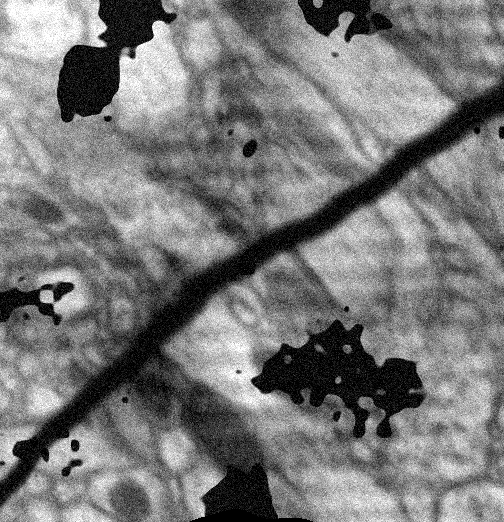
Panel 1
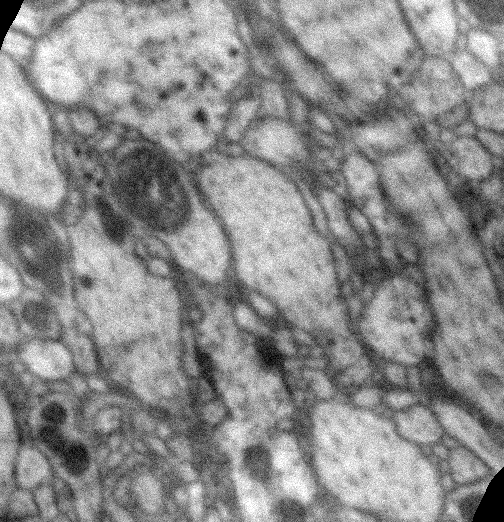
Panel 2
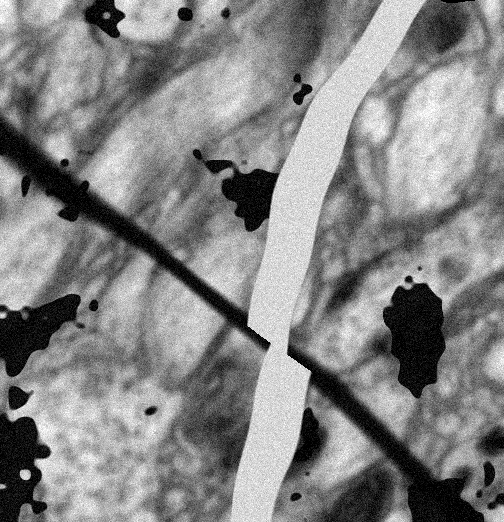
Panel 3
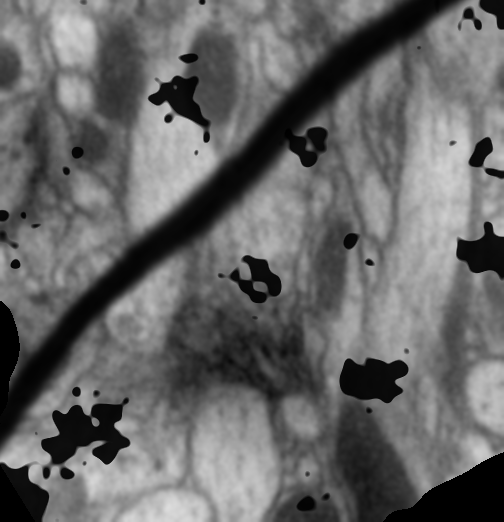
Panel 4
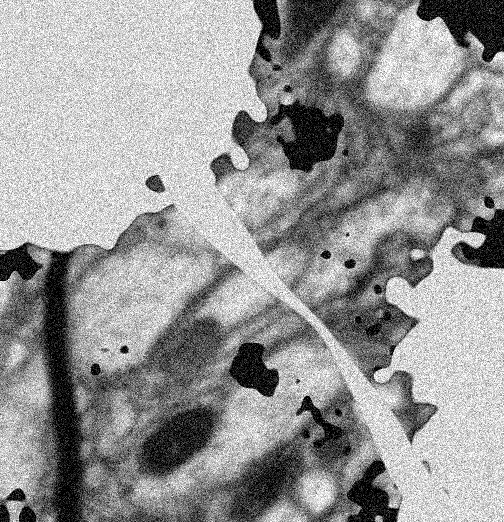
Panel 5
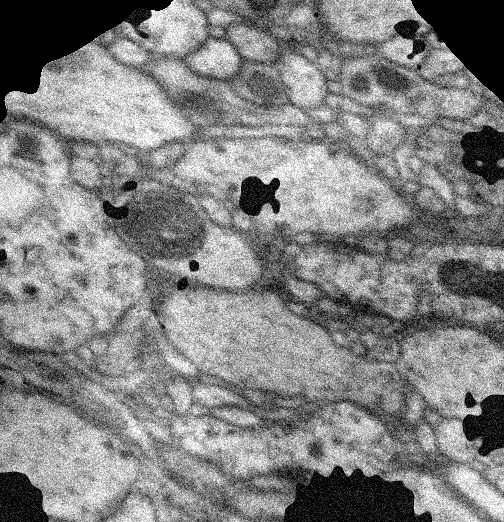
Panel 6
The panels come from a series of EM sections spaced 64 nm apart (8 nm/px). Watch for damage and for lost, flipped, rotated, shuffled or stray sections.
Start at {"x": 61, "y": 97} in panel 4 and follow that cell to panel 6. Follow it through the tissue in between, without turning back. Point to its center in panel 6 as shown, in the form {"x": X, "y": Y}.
{"x": 217, "y": 57}

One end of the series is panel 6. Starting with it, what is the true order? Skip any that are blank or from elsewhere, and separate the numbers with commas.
6, 2, 3, 1, 4, 5

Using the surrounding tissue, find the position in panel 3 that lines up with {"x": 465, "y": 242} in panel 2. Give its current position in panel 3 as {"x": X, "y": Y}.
{"x": 150, "y": 116}

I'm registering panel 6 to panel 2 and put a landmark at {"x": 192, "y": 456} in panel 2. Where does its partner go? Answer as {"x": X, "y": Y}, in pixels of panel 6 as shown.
{"x": 434, "y": 212}

